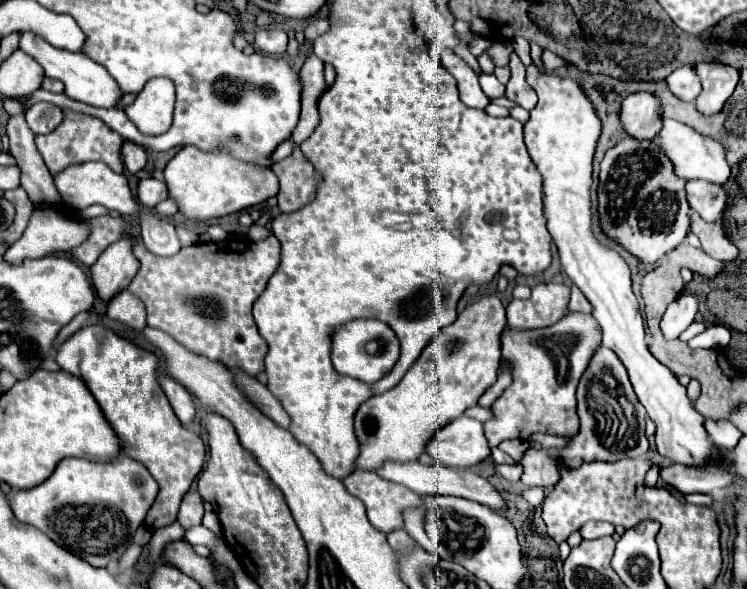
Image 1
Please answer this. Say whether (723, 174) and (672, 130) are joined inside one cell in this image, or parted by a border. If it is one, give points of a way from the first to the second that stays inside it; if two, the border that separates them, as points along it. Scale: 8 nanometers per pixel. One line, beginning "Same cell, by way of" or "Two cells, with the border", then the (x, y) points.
Same cell, by way of (699, 151)

